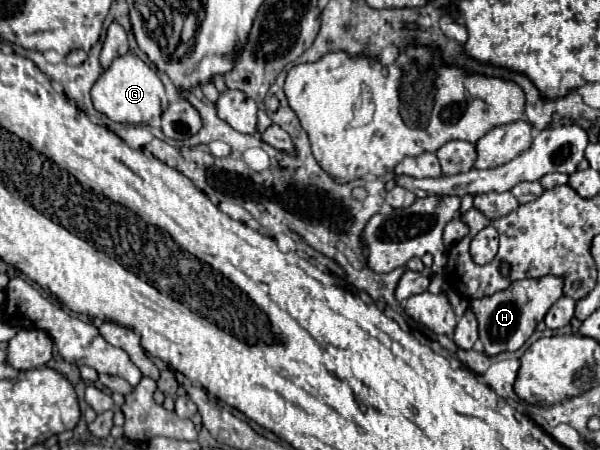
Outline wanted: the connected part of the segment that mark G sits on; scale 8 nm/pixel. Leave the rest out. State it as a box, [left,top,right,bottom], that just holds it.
[90,53,168,123]

